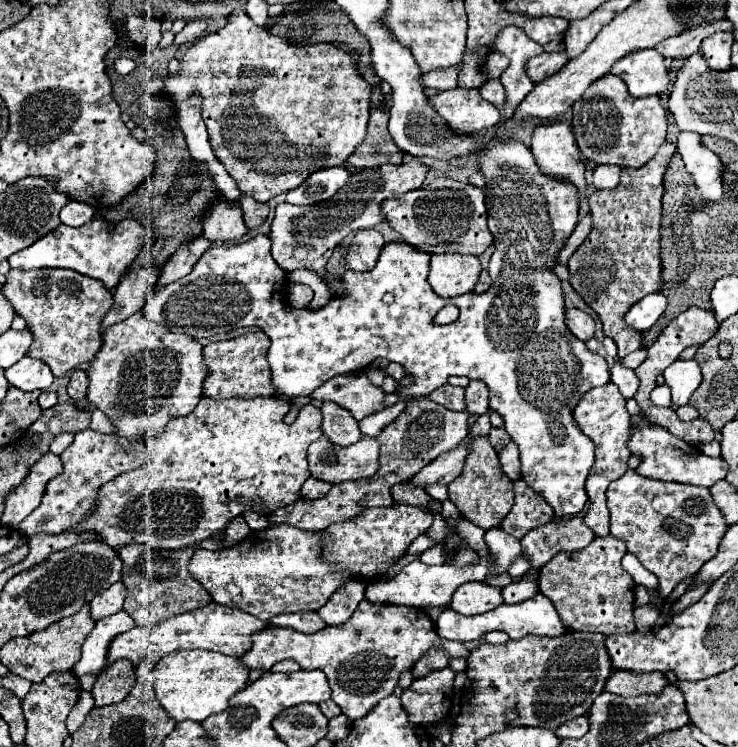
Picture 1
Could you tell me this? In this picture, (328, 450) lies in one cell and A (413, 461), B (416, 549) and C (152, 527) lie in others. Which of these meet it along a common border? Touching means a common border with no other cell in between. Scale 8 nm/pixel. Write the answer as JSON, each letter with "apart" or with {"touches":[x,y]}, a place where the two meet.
{"A":{"touches":[369,476]},"B":"apart","C":{"touches":[307,454]}}

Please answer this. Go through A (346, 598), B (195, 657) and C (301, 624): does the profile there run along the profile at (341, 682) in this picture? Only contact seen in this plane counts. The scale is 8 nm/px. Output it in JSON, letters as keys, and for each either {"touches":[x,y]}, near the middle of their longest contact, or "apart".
{"A":{"touches":[349,618]},"B":{"touches":[244,664]},"C":{"touches":[299,630]}}

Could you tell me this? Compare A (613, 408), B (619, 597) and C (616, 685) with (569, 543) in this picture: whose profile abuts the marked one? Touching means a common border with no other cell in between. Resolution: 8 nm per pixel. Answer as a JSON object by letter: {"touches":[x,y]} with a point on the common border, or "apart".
{"A":{"touches":[588,527]},"B":{"touches":[568,551]},"C":"apart"}

